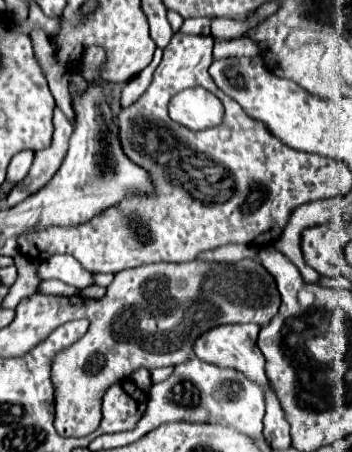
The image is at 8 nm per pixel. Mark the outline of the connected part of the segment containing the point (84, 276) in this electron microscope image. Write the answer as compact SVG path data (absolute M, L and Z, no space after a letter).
M52 255L38 267L40 279L60 279L76 289L92 285L92 273L82 269L82 265L72 255Z

